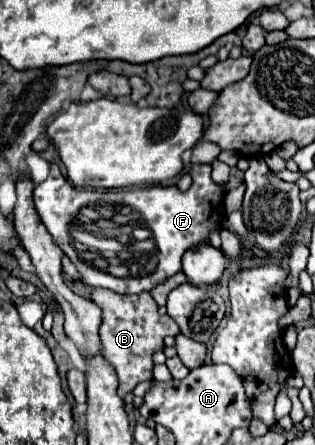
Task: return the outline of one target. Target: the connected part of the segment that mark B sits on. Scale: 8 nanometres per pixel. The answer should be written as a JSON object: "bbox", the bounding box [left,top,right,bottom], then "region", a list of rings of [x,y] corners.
{"bbox":[91,287,179,399],"region":[[[91,287],[91,301],[103,309],[103,323],[101,323],[103,357],[117,371],[119,397],[123,399],[127,393],[135,389],[137,383],[153,379],[153,353],[163,351],[163,339],[167,335],[177,335],[179,327],[169,315],[157,313],[157,303],[153,301],[149,291],[141,295],[119,295],[111,289]]]}

